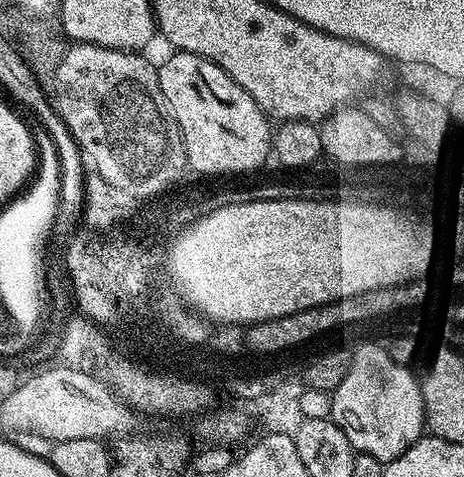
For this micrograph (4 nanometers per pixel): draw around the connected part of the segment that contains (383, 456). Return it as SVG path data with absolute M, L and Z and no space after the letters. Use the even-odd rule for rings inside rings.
M360 344L351 353L342 382L332 389L332 415L330 419L346 434L356 452L371 454L373 458L390 461L401 456L408 447L425 435L424 399L420 393L420 380L412 377L411 367L392 360L385 347Z

